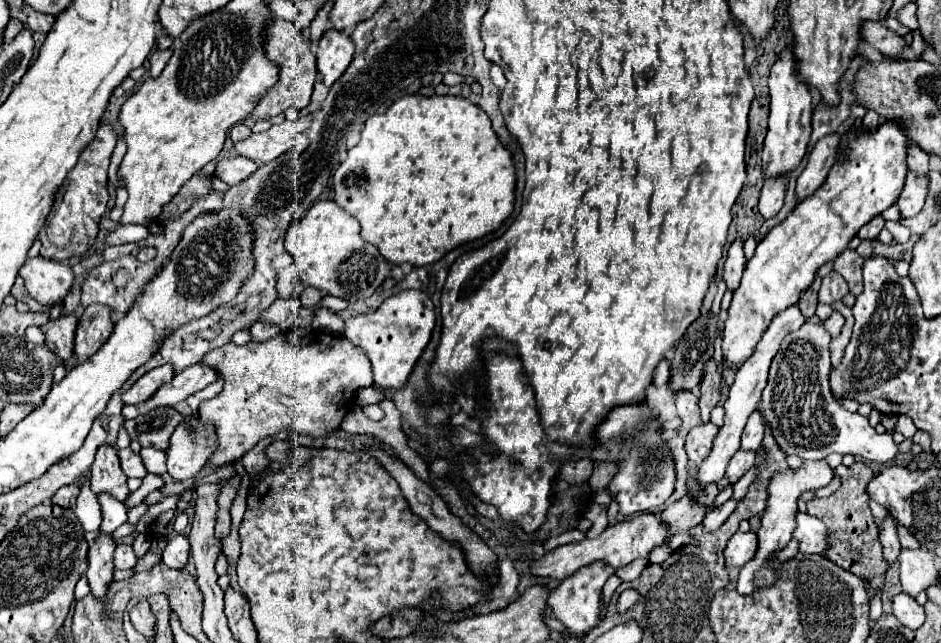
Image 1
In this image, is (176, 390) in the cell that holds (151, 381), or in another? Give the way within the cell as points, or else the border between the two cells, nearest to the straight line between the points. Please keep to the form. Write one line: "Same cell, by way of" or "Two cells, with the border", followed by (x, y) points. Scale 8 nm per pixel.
Two cells, with the border (125, 405), (141, 404), (149, 400), (160, 389), (160, 386), (172, 381), (175, 373)

